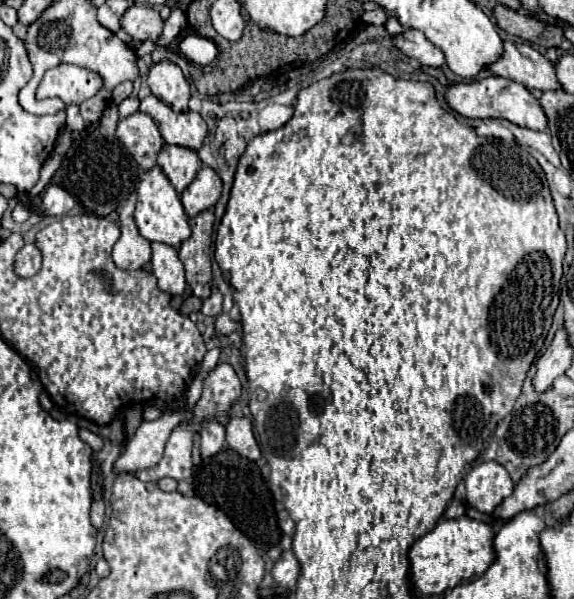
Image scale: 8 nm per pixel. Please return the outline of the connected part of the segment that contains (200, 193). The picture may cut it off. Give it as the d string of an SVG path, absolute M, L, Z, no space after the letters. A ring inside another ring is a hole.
M203 165L195 177L195 181L181 193L181 203L185 207L185 213L189 217L195 217L211 207L215 207L215 203L221 197L221 179L217 177L217 173L213 169L209 169L207 165Z

